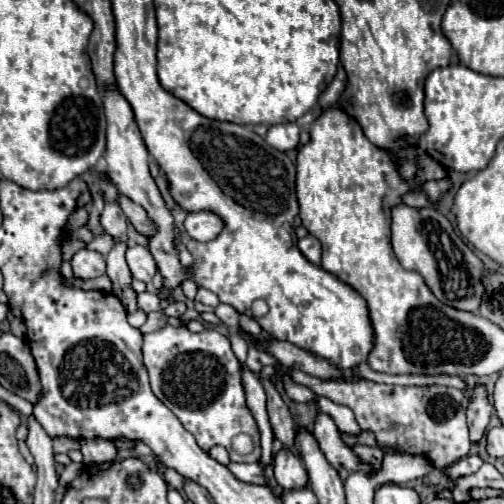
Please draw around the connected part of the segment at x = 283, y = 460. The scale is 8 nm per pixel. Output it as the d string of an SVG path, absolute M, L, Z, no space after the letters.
M282 450L274 456L274 476L282 490L300 490L308 486L304 462L288 450Z

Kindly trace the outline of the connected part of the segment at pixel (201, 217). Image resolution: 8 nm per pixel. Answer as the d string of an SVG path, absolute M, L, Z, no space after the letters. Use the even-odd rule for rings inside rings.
M202 210L202 212L190 212L188 218L184 220L184 228L190 238L208 242L208 240L214 240L222 232L224 222L218 214L210 210Z

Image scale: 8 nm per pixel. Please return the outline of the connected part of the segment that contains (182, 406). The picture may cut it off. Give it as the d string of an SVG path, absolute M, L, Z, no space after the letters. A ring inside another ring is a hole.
M170 326L144 334L144 364L150 374L150 386L156 398L168 406L182 426L196 438L196 444L208 452L212 446L224 446L232 462L260 460L260 430L246 406L240 362L230 348L230 340L218 330L190 332L186 326ZM246 432L254 438L254 452L240 456L232 450L232 438Z

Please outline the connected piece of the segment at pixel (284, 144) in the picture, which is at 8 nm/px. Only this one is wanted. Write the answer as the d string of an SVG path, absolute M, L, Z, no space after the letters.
M286 122L286 124L276 124L276 126L270 126L268 128L268 134L264 138L272 148L276 150L292 150L298 146L298 140L300 140L300 130L294 122Z

